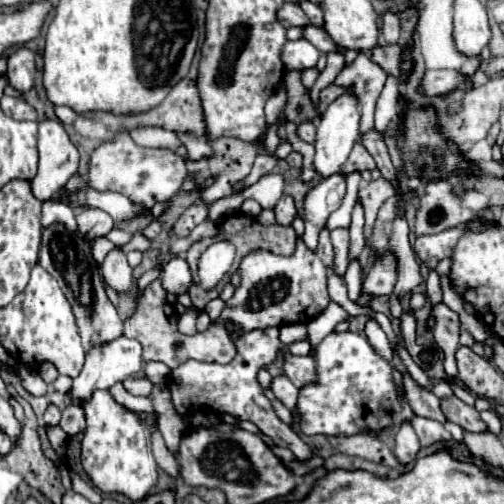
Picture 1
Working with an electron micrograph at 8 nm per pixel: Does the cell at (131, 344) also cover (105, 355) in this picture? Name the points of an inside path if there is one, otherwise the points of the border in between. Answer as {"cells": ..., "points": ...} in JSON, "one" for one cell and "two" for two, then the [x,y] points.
{"cells":"one","points":[[117,344]]}

